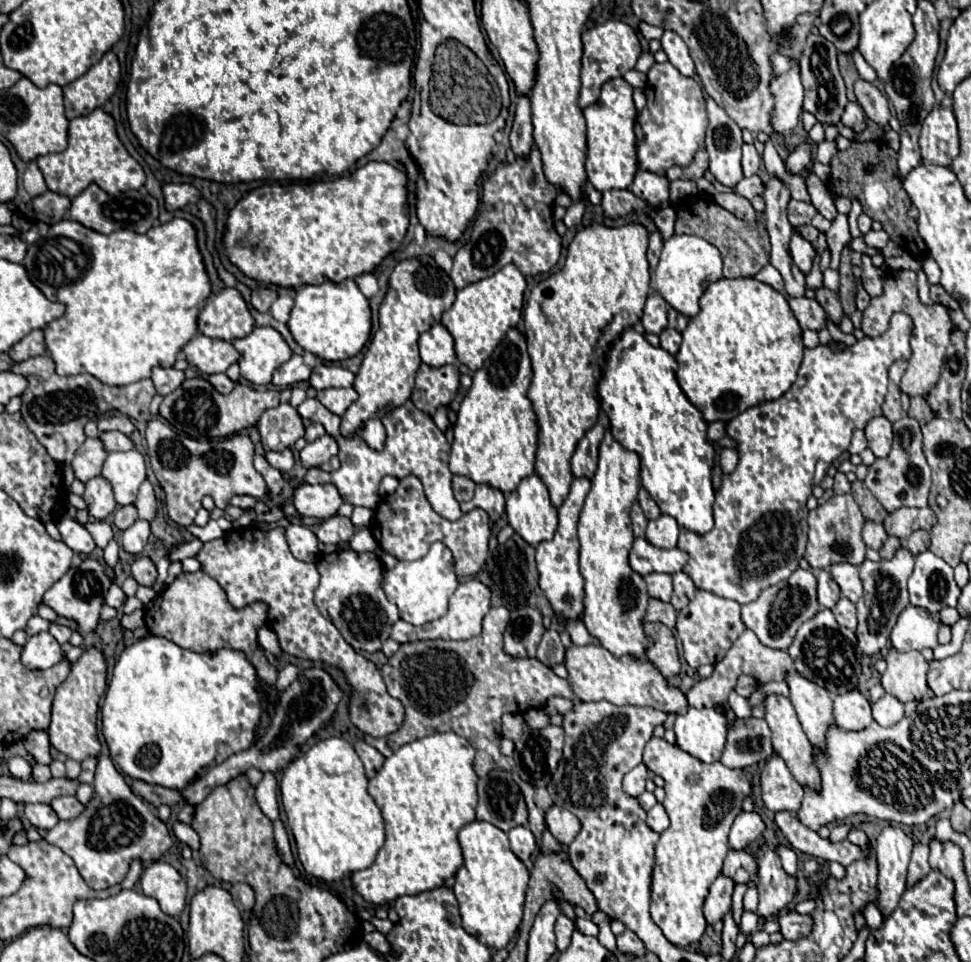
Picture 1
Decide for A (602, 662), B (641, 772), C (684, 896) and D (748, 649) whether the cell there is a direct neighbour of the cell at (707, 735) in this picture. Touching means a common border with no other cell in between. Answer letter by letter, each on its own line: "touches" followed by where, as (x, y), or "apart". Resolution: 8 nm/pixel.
A: touches (682, 714)
B: apart
C: touches (694, 756)
D: touches (707, 707)

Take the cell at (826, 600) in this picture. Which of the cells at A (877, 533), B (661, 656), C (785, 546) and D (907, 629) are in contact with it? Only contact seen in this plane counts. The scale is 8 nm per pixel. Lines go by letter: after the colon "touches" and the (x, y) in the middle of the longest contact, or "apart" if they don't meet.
A: apart
B: apart
C: apart
D: apart

